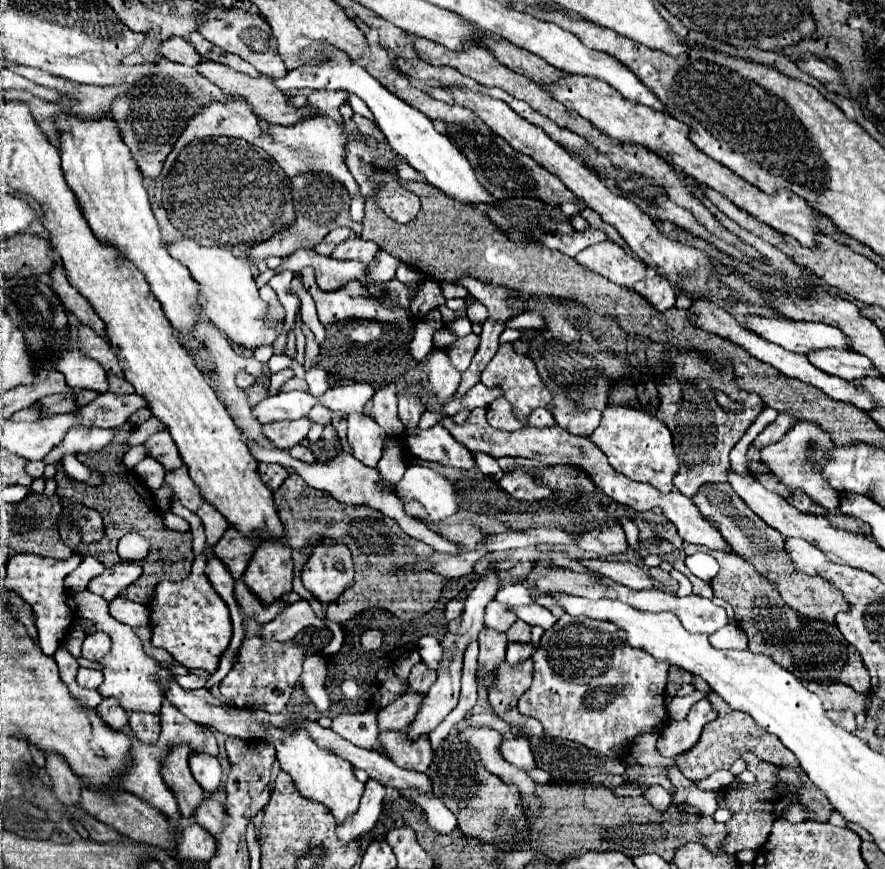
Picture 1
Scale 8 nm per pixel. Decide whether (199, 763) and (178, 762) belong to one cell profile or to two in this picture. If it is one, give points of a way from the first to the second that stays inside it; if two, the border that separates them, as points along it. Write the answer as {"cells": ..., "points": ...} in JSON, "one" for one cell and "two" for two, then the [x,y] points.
{"cells":"two","points":[[191,753],[189,759],[190,770],[192,771],[193,777],[196,779],[196,782],[199,782],[200,786],[202,786],[202,788],[209,795]]}

